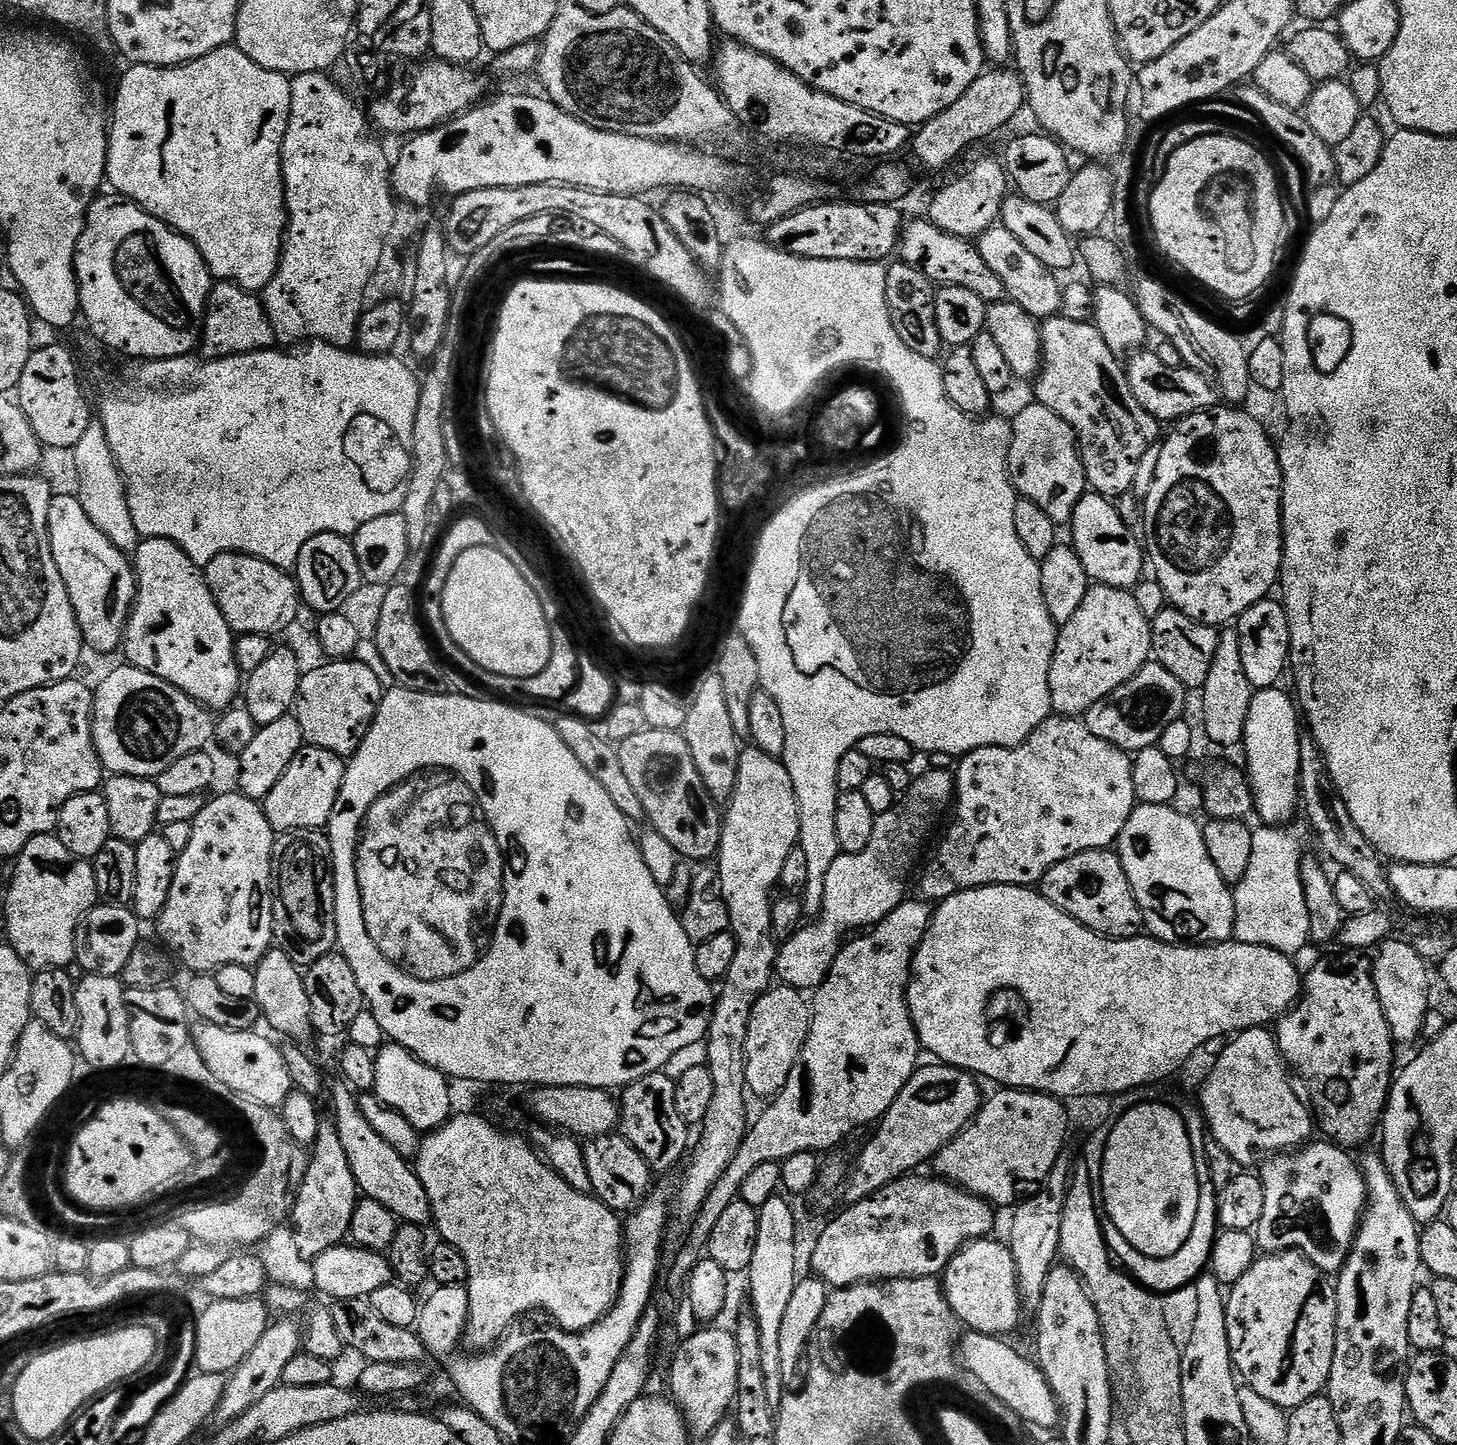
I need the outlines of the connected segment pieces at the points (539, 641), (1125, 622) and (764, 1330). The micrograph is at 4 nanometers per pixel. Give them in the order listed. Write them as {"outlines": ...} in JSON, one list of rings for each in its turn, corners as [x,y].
{"outlines":[[[[478,546],[462,553],[446,578],[439,601],[450,638],[454,638],[456,645],[490,674],[524,680],[546,669],[554,655],[551,626],[543,613],[538,595],[499,547]]],[[[1093,583],[1078,614],[1073,614],[1070,622],[1059,625],[1056,634],[1056,649],[1050,662],[1050,702],[1057,716],[1083,717],[1102,698],[1114,694],[1130,678],[1134,678],[1149,663],[1152,656],[1152,625],[1142,614],[1135,595],[1129,589]]],[[[782,1196],[772,1197],[758,1210],[758,1237],[754,1246],[754,1257],[746,1273],[747,1279],[750,1278],[750,1296],[755,1316],[753,1319],[758,1328],[766,1396],[773,1402],[783,1400],[786,1395],[786,1378],[782,1374],[782,1319],[796,1289],[796,1268],[800,1265],[800,1259],[795,1254],[798,1217],[796,1218],[793,1208],[782,1198],[786,1199]]]]}

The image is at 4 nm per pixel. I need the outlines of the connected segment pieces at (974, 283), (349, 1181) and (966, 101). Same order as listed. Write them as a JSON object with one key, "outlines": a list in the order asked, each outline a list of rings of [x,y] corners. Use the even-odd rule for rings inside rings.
{"outlines":[[[[927,218],[912,220],[909,224],[907,221],[903,225],[898,256],[903,263],[922,270],[922,274],[926,274],[926,278],[930,278],[937,286],[962,286],[962,290],[978,294],[978,298],[982,298],[987,305],[997,304],[1006,299],[1002,278],[998,278],[998,274],[994,274],[994,270],[986,266],[979,247],[972,240],[946,234],[946,230],[934,226]]],[[[323,1113],[319,1120],[318,1138],[310,1152],[307,1174],[300,1184],[290,1217],[301,1257],[313,1261],[318,1254],[343,1243],[351,1231],[353,1212],[359,1200],[360,1191],[338,1137],[336,1115]]],[[[1008,70],[985,71],[983,76],[976,79],[974,86],[970,86],[970,90],[966,90],[966,94],[962,94],[954,106],[950,106],[950,110],[942,110],[942,114],[919,125],[910,141],[910,152],[920,159],[922,167],[932,172],[950,167],[967,148],[990,139],[995,132],[1002,131],[1020,111],[1025,111],[1023,80],[1015,71],[1004,71]]]]}

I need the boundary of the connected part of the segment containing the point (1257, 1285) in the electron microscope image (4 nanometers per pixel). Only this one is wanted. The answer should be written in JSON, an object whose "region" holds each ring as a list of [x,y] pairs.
{"region":[[[1295,1250],[1261,1255],[1250,1266],[1250,1270],[1246,1270],[1246,1274],[1242,1274],[1242,1278],[1238,1278],[1238,1282],[1231,1285],[1230,1291],[1226,1296],[1226,1301],[1226,1330],[1230,1338],[1232,1363],[1238,1373],[1239,1379],[1245,1385],[1252,1387],[1263,1398],[1266,1398],[1267,1401],[1276,1403],[1280,1408],[1285,1410],[1302,1406],[1302,1402],[1307,1402],[1309,1398],[1321,1395],[1327,1389],[1328,1379],[1330,1378],[1330,1366],[1334,1362],[1334,1342],[1336,1341],[1336,1285],[1321,1268],[1314,1266],[1314,1262],[1310,1262],[1302,1253]]]}

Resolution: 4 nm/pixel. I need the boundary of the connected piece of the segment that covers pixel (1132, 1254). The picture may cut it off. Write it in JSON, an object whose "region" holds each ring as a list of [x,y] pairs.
{"region":[[[1217,1187],[1213,1188],[1206,1198],[1204,1198],[1204,1188],[1199,1188],[1198,1213],[1190,1236],[1177,1253],[1168,1255],[1166,1258],[1150,1258],[1149,1255],[1134,1250],[1134,1246],[1130,1246],[1130,1242],[1126,1242],[1126,1237],[1118,1231],[1118,1226],[1114,1226],[1110,1222],[1102,1223],[1104,1241],[1108,1243],[1108,1250],[1118,1261],[1119,1267],[1133,1279],[1139,1281],[1144,1288],[1148,1288],[1158,1294],[1182,1290],[1193,1285],[1199,1276],[1205,1273],[1205,1270],[1211,1263],[1213,1244],[1220,1232],[1219,1220],[1217,1218],[1218,1196],[1219,1188]]]}

